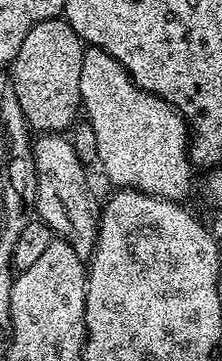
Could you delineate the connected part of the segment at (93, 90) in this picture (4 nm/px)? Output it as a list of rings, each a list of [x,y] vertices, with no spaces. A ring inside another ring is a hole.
[[[91,46],[85,47],[82,58],[80,103],[98,140],[99,167],[104,167],[117,189],[132,188],[163,200],[187,201],[194,165],[188,159],[188,121],[177,108],[142,90],[110,54]]]

